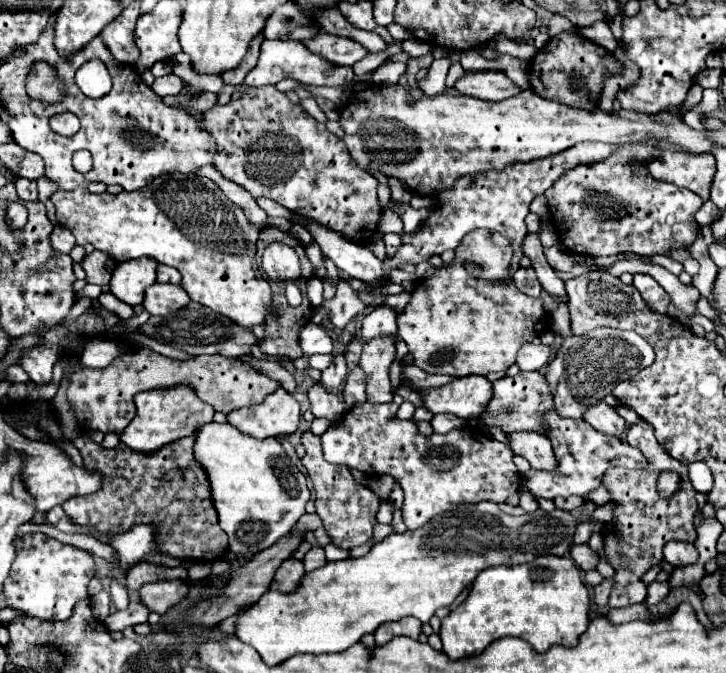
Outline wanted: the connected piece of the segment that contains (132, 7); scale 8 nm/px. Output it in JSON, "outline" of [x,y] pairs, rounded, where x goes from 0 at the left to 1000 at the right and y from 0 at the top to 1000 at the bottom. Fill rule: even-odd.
{"outline":[[[178,4],[156,34],[139,46],[139,58],[145,70],[153,73],[153,82],[167,94],[183,94],[191,85],[191,76],[183,61],[186,31],[191,25],[191,4]]]}

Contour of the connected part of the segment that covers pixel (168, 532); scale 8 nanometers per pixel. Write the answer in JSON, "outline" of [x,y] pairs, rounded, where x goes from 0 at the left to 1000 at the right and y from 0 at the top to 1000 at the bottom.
{"outline":[[[109,646],[101,661],[114,676],[123,700],[142,706],[139,727],[128,736],[106,736],[87,756],[106,780],[128,780],[139,792],[178,789],[183,780],[211,780],[216,786],[216,819],[244,831],[299,834],[313,819],[313,795],[302,786],[293,736],[288,736],[288,709],[266,676],[266,649],[222,664],[216,673],[189,673],[164,658],[158,667],[142,667],[123,646]]]}

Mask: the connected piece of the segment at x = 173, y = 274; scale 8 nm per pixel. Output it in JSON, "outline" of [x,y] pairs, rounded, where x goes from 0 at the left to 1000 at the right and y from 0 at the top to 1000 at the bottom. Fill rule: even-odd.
{"outline":[[[216,394],[216,421],[249,421],[249,409],[244,400],[233,394]]]}

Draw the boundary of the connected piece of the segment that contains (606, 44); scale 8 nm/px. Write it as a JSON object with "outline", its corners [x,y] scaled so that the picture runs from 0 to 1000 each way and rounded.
{"outline":[[[822,31],[822,34],[817,34],[817,37],[806,40],[806,43],[800,43],[800,52],[803,52],[806,58],[822,64],[825,70],[836,73],[839,79],[843,79],[850,70],[850,61],[847,55],[844,55],[844,49],[842,49],[842,43],[839,43],[839,37],[836,37],[833,31]]]}

